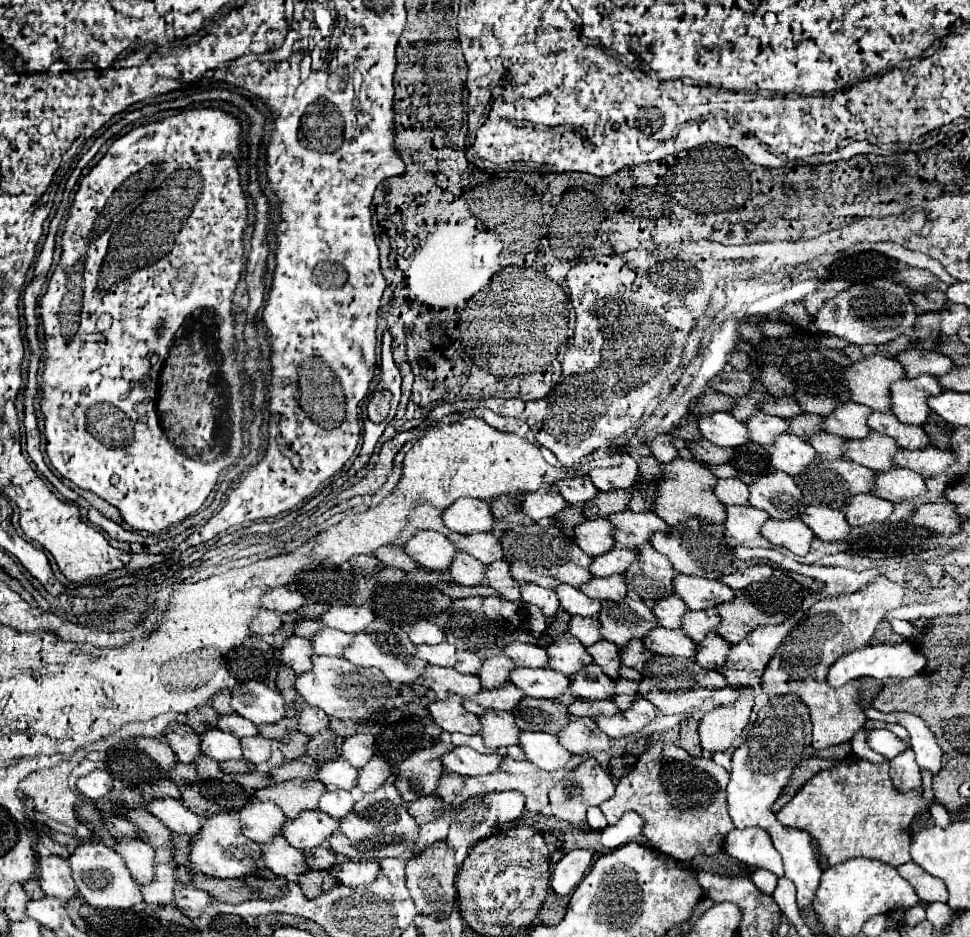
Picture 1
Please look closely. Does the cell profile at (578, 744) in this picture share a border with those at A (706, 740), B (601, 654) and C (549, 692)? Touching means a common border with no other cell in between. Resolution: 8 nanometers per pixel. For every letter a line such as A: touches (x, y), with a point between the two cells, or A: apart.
A: apart
B: apart
C: apart

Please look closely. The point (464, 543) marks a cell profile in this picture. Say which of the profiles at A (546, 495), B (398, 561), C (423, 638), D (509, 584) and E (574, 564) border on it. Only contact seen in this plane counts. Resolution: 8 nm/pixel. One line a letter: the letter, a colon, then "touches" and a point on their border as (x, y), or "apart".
A: apart
B: apart
C: apart
D: touches (493, 561)
E: touches (502, 548)

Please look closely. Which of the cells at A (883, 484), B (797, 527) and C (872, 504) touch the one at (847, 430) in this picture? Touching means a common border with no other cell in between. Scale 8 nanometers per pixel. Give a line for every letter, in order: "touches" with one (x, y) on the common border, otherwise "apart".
A: apart
B: apart
C: apart

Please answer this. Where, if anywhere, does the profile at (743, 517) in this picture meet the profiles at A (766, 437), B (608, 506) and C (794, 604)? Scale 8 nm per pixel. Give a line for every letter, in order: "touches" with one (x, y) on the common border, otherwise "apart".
A: apart
B: apart
C: apart

